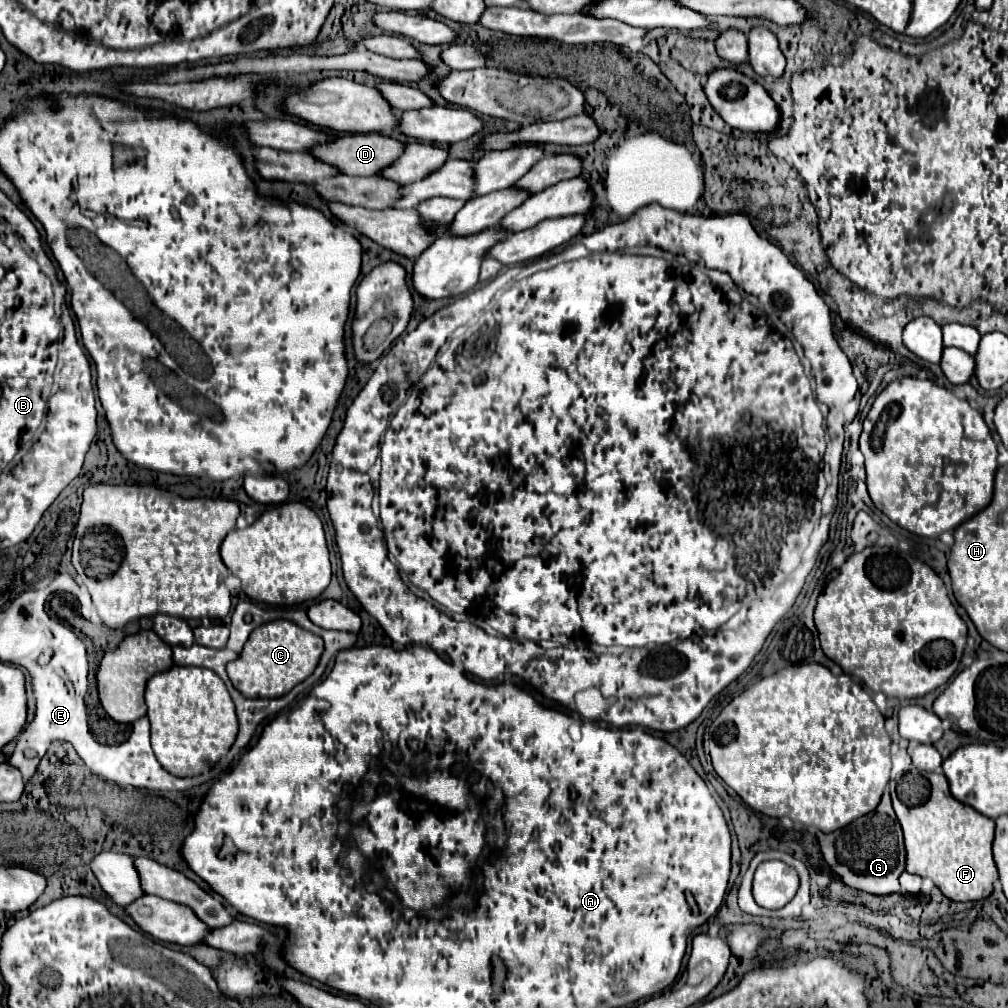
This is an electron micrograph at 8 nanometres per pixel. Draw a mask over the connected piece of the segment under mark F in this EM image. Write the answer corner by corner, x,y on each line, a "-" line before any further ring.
908,770
900,778
892,794
894,810
904,830
906,872
930,878
942,890
942,894
954,902
972,902
988,898
994,890
994,882
998,880
998,870
992,860
992,840
996,828
994,820
958,802
950,794
948,780
942,774
920,772
920,776
924,776
928,784
928,800
912,806
912,802
904,794
902,780
910,780
910,774
914,772
918,770

